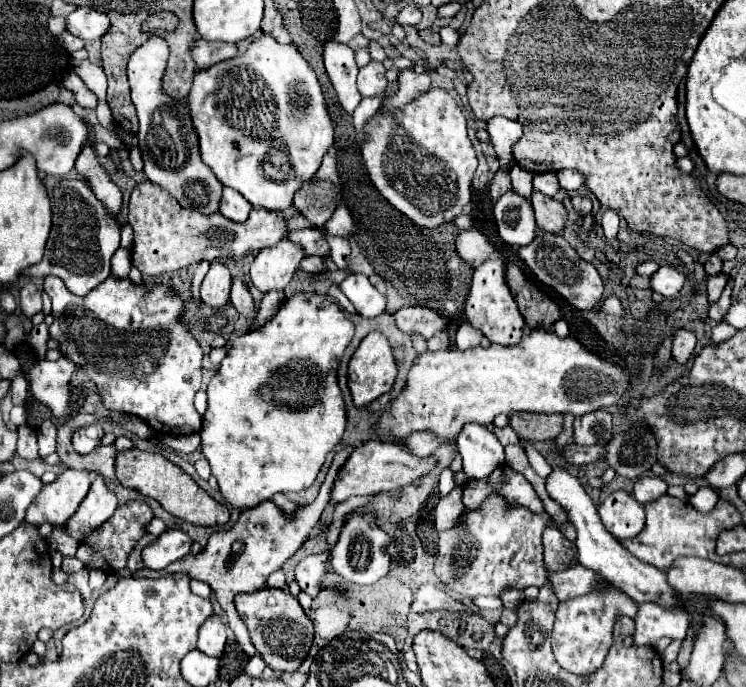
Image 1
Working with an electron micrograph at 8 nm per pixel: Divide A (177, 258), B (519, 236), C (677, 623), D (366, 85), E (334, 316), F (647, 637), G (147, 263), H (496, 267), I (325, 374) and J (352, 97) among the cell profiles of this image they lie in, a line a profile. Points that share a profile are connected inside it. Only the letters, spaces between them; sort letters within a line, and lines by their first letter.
A G
B
C F
D
E I
H
J

